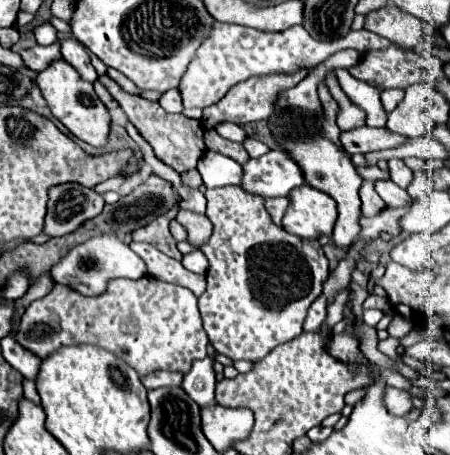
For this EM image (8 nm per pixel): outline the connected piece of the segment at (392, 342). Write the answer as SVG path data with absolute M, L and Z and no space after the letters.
M386 338L386 340L380 340L378 348L382 354L390 356L390 358L396 358L398 356L398 346L404 346L404 338Z

